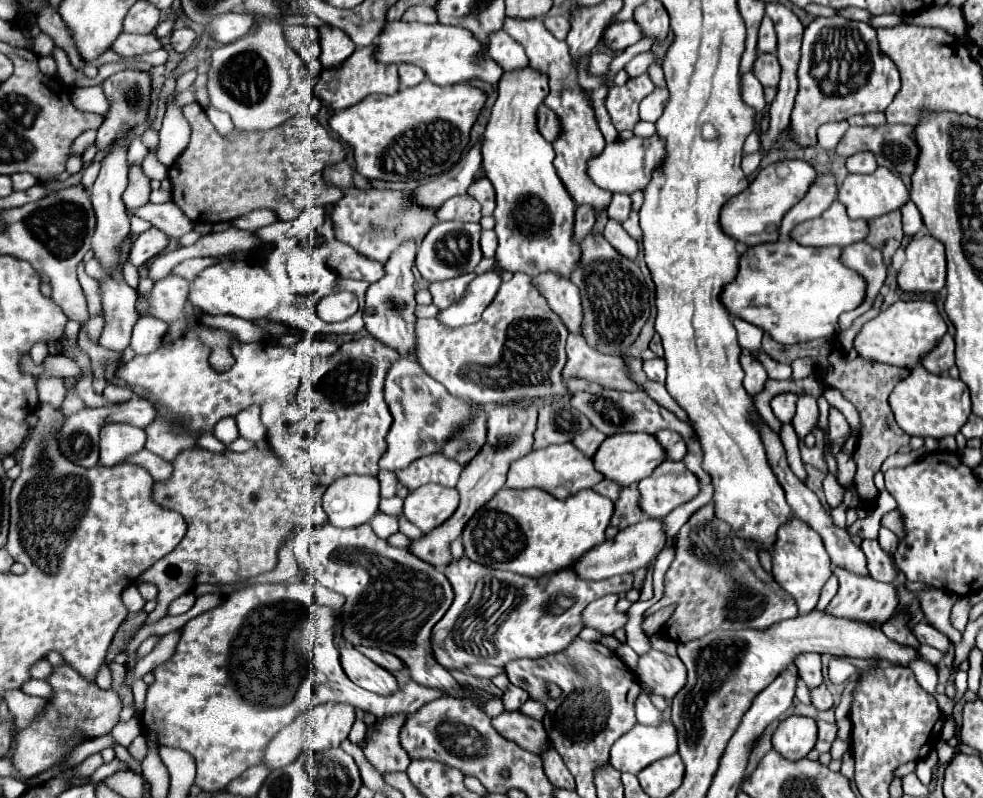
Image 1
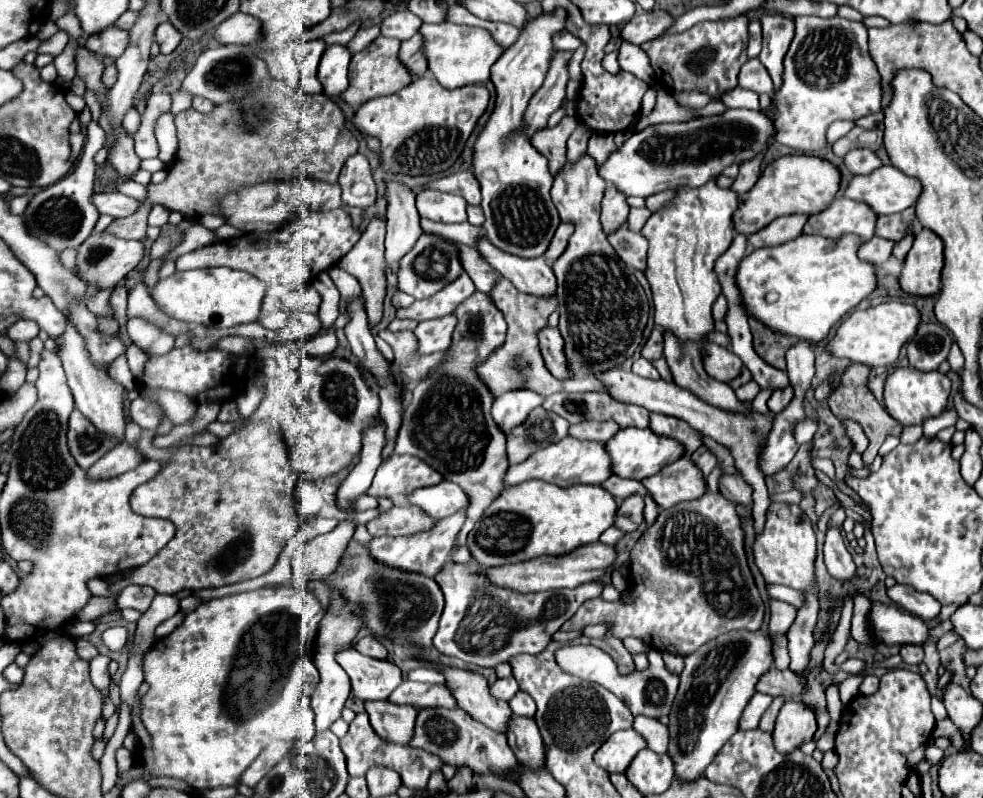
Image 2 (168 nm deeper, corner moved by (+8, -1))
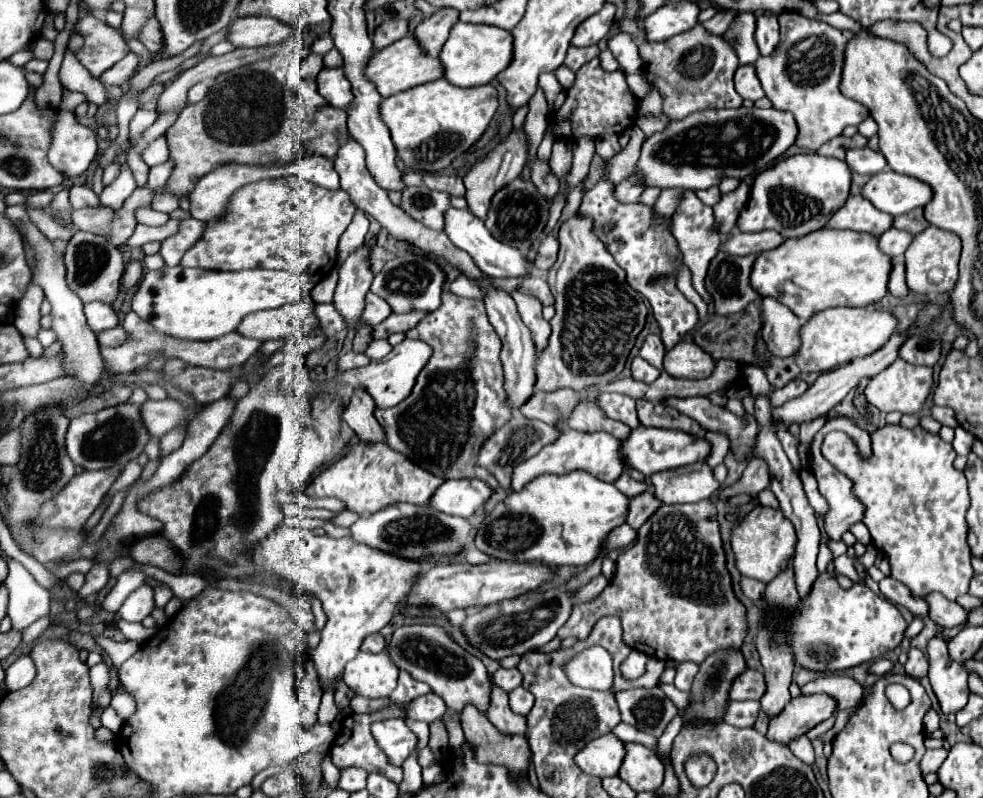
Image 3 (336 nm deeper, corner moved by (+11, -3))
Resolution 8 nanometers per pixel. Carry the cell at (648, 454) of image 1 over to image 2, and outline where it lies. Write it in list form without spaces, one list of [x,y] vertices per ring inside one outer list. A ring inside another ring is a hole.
[[[624,428],[624,430],[618,430],[604,446],[606,446],[608,456],[612,460],[612,466],[610,466],[612,468],[612,474],[616,474],[620,478],[630,478],[630,480],[644,480],[648,476],[654,476],[664,466],[676,462],[684,454],[682,444],[678,444],[672,438],[658,436],[650,428],[646,428],[646,430],[640,430],[640,428]]]

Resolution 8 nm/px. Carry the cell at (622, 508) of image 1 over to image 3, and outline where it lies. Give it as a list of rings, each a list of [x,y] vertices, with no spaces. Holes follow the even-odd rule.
[[[643,492],[635,498],[631,498],[629,502],[629,514],[627,514],[627,524],[635,530],[639,530],[639,526],[661,506],[661,500],[657,500],[657,496],[653,496],[653,492]]]

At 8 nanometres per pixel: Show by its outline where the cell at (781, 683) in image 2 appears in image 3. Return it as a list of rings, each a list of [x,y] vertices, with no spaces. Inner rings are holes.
[[[751,668],[741,672],[733,680],[729,690],[731,700],[761,700],[763,694],[765,694],[765,678],[761,672]]]

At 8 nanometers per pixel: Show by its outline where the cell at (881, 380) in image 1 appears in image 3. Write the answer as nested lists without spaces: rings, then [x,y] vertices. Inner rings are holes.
[[[759,300],[749,304],[745,312],[739,312],[737,316],[713,316],[709,322],[705,322],[701,328],[693,332],[693,342],[697,342],[699,348],[703,348],[707,354],[711,354],[713,360],[739,360],[739,362],[749,362],[753,360],[753,346],[755,346],[755,334],[761,328],[761,308]]]

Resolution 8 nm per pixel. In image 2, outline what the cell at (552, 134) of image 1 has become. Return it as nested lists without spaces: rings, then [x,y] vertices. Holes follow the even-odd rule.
[[[562,118],[558,126],[538,130],[532,136],[532,146],[536,146],[536,150],[540,150],[540,154],[548,158],[552,174],[556,174],[566,162],[566,140],[574,128],[576,128],[574,118]]]

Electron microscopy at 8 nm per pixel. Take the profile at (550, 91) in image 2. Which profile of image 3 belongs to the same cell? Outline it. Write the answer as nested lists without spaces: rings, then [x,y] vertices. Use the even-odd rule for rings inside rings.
[[[511,132],[501,144],[497,144],[497,148],[493,152],[489,152],[483,160],[479,160],[469,172],[467,176],[463,178],[465,182],[465,200],[467,200],[467,206],[469,210],[473,212],[473,216],[485,220],[487,212],[489,212],[489,200],[501,190],[505,188],[505,184],[509,184],[511,180],[515,180],[521,170],[523,170],[523,164],[527,160],[527,138],[523,132]]]

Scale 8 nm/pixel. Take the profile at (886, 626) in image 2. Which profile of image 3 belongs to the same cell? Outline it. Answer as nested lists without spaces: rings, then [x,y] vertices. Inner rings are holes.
[[[829,572],[817,576],[809,596],[799,600],[793,612],[763,600],[757,600],[755,604],[761,608],[759,624],[775,626],[783,632],[783,642],[791,648],[795,666],[815,672],[847,670],[883,658],[901,644],[907,628],[901,612],[885,598],[873,594],[865,582],[857,582],[849,590],[843,590]]]

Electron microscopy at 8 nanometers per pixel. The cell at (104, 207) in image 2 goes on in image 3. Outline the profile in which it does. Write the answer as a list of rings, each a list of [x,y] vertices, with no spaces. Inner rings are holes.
[[[71,186],[71,206],[77,210],[77,208],[85,208],[85,206],[97,206],[99,204],[99,198],[97,194],[89,188],[89,186]]]

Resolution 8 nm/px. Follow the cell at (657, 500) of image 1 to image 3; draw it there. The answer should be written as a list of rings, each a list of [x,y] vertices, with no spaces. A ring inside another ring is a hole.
[[[705,462],[657,472],[651,476],[657,498],[663,504],[693,504],[713,496],[713,492],[721,486],[713,470],[707,468]]]

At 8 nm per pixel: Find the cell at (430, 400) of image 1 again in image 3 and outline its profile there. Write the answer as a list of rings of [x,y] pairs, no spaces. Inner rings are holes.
[[[363,244],[355,252],[351,252],[339,268],[339,284],[335,288],[333,304],[343,314],[343,318],[351,324],[351,330],[355,330],[353,324],[359,320],[363,312],[365,306],[363,300],[373,280],[373,274],[369,270],[369,256],[371,250]]]

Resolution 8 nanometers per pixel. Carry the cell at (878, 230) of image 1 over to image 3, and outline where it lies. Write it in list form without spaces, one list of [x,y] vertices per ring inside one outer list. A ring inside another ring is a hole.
[[[915,208],[915,210],[911,210],[911,212],[903,214],[903,216],[897,216],[897,218],[893,220],[893,226],[895,226],[895,228],[901,228],[901,230],[907,230],[907,232],[911,232],[911,234],[919,234],[919,232],[923,232],[925,228],[929,228],[931,224],[925,220],[923,208]]]

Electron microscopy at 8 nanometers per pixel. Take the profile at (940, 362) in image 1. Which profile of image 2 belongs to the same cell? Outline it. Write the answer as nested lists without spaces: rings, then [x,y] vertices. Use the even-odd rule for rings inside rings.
[[[920,324],[916,336],[908,342],[910,366],[930,372],[936,370],[952,348],[952,334],[940,324]]]

